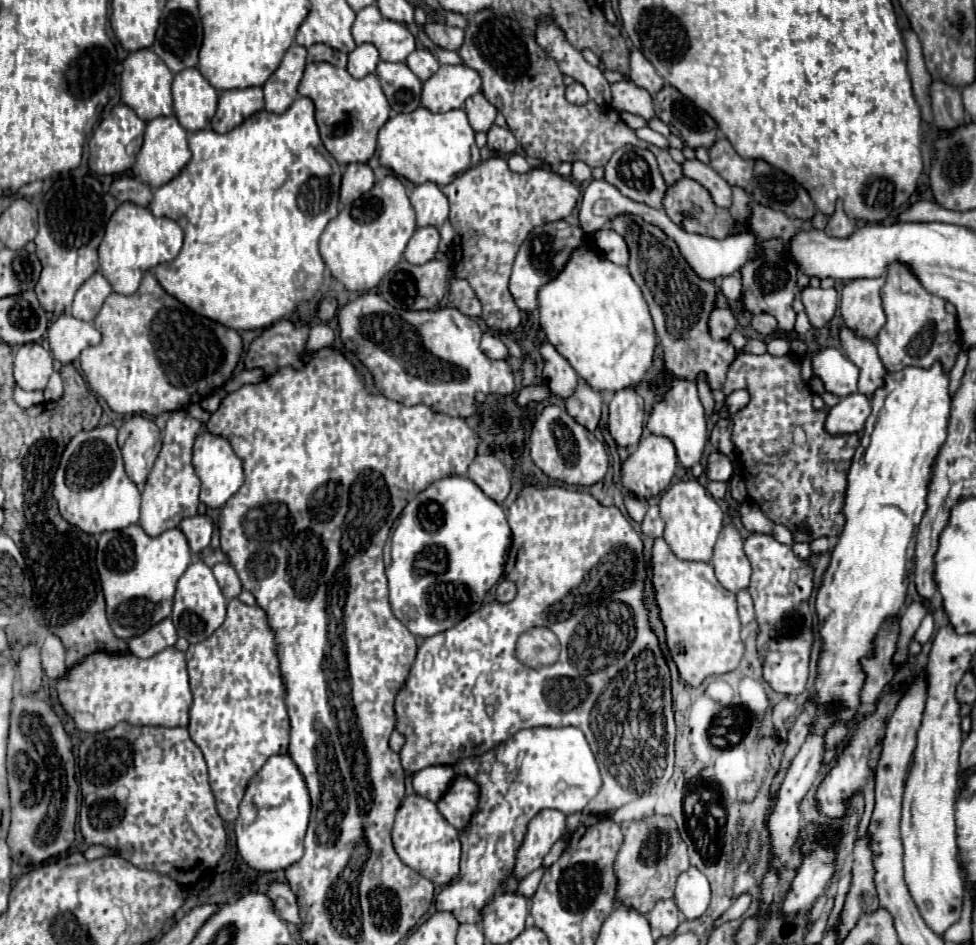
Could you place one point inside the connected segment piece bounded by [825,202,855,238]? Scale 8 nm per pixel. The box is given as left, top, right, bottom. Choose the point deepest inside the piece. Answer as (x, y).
(839, 226)

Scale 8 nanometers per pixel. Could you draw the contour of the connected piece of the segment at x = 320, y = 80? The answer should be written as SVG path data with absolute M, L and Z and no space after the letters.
M329 62L307 64L299 94L307 96L315 104L315 120L321 132L321 140L329 154L343 166L351 162L369 162L377 148L377 134L389 120L389 102L381 90L379 78L369 74L365 78L353 78L345 68L331 66Z

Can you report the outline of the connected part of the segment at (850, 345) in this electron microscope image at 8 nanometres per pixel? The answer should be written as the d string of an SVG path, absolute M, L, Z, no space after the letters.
M847 326L841 328L841 344L849 356L849 360L859 368L859 392L871 398L879 386L883 386L883 378L887 374L883 362L877 356L877 346L869 340L857 338L853 330Z

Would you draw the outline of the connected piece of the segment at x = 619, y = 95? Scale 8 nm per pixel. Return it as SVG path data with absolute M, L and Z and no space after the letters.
M621 80L621 82L611 84L611 94L613 94L611 106L615 110L643 116L647 122L657 118L651 94L647 90L643 90L643 88L637 88L633 82Z

